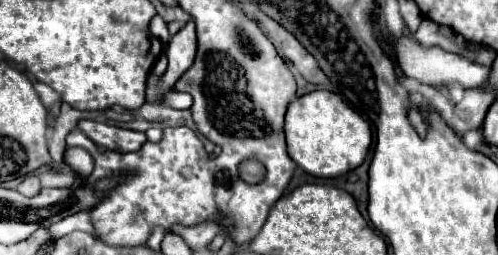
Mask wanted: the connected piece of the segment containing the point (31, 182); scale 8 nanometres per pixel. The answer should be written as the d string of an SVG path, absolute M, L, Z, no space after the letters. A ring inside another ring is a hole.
M28 175L28 177L16 187L16 191L20 191L20 193L26 195L26 197L34 197L34 195L40 191L40 181L38 181L38 177L36 177L36 175Z

